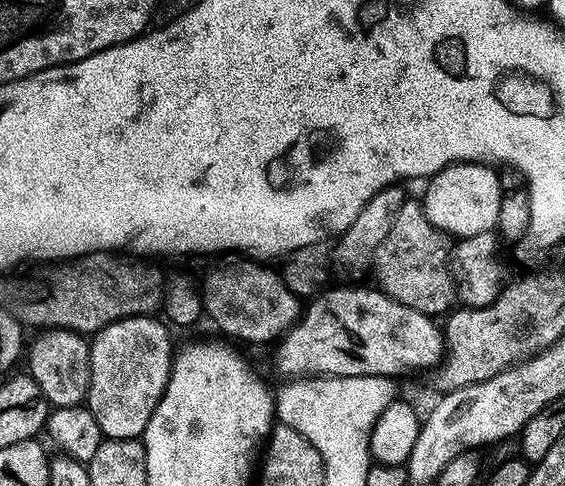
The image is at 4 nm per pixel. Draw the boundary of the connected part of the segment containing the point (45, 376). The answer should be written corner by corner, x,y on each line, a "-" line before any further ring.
49,328
38,333
35,341
30,341
26,351
26,371
35,379
37,386
41,386
41,394
51,408
68,408
83,404
90,390
90,350
91,346
86,335
70,332
68,328

